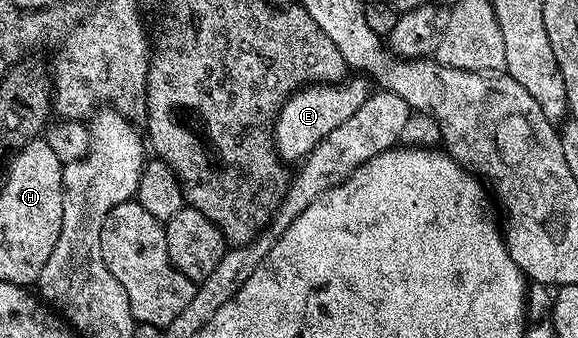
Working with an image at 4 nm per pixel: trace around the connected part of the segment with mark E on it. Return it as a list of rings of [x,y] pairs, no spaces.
[[[364,77],[352,78],[345,78],[339,83],[314,83],[310,87],[302,87],[280,106],[272,137],[276,144],[276,154],[285,164],[292,165],[292,162],[295,164],[303,160],[331,131],[338,129],[342,121],[354,117],[354,113],[362,109],[370,94],[369,80]]]

